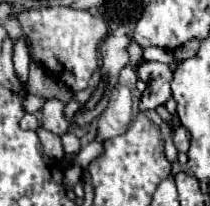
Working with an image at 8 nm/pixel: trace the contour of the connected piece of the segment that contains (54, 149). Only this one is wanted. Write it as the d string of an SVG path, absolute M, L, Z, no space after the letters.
M41 127L37 129L37 135L39 135L39 139L41 139L43 151L45 151L49 157L53 157L53 159L57 159L57 161L61 161L61 159L65 157L65 153L63 153L63 145L61 145L61 135L49 133L49 131L41 129Z

